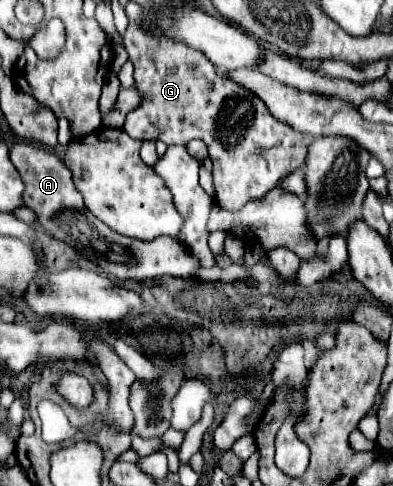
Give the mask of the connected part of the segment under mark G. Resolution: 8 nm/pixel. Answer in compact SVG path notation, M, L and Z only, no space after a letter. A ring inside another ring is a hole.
M130 23L130 25L128 25L128 35L124 35L124 47L126 47L128 55L130 55L132 65L134 65L134 87L136 87L136 91L138 91L140 97L142 97L140 105L126 115L126 123L124 123L126 133L130 133L130 137L134 137L134 139L160 139L160 141L164 141L164 143L202 139L202 141L208 145L208 153L210 153L210 159L212 159L212 163L214 163L214 167L212 167L214 199L216 199L216 203L218 203L222 209L232 211L232 213L238 213L248 201L258 201L258 199L262 199L262 197L272 189L272 185L278 183L280 177L284 177L286 173L290 173L290 169L302 165L302 157L306 157L306 147L308 147L306 141L304 141L304 137L302 137L300 133L296 133L294 129L290 129L290 125L276 121L276 119L270 115L270 111L266 109L264 101L258 99L258 97L254 97L248 89L242 89L240 85L234 85L232 81L226 81L224 77L218 77L216 67L214 67L202 53L190 49L188 45L178 45L178 43L174 43L174 41L166 41L166 39L160 39L160 37L150 37L150 35L144 33L144 29L142 29L138 23Z

